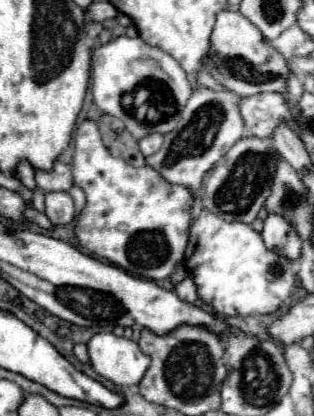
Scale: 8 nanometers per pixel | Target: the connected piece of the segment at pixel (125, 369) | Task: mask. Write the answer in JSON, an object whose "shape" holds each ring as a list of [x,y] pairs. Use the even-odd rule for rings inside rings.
{"shape":[[[101,332],[101,334],[95,334],[89,342],[87,342],[87,352],[89,352],[89,362],[93,366],[93,370],[111,380],[113,384],[117,386],[131,386],[131,384],[137,384],[145,370],[149,368],[149,358],[139,350],[137,342],[133,340],[127,340],[127,338],[119,338],[115,336],[113,332]]]}

